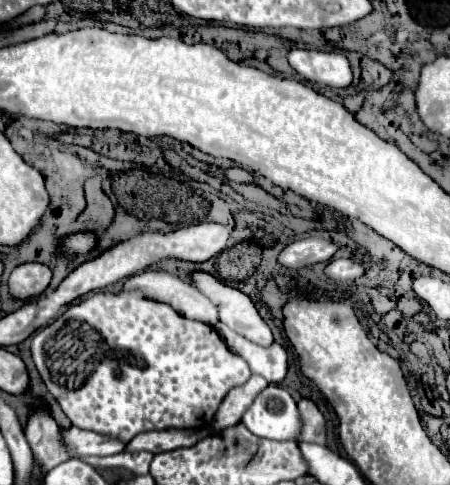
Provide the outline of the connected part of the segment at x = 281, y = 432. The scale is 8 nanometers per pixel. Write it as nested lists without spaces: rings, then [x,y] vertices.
[[[267,385],[241,421],[253,435],[275,441],[299,441],[303,431],[297,403],[279,385]]]

